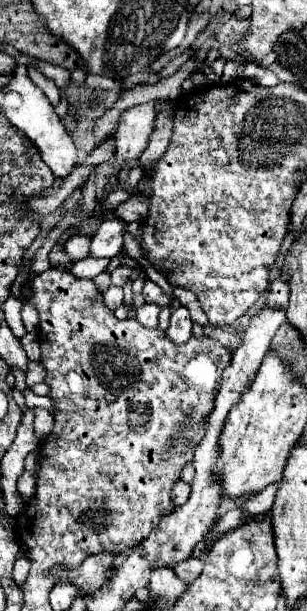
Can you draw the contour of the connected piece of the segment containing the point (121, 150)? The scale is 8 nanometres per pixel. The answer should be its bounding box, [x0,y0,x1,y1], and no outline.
[115,103,155,169]

